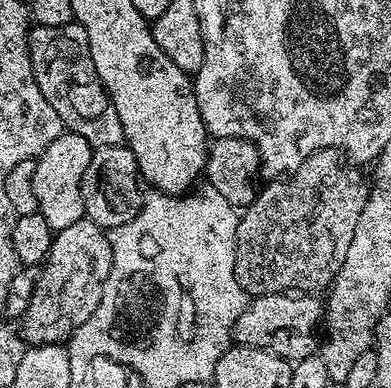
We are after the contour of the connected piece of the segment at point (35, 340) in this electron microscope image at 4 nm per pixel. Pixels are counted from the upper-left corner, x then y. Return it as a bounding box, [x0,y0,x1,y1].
[21,216,113,347]

